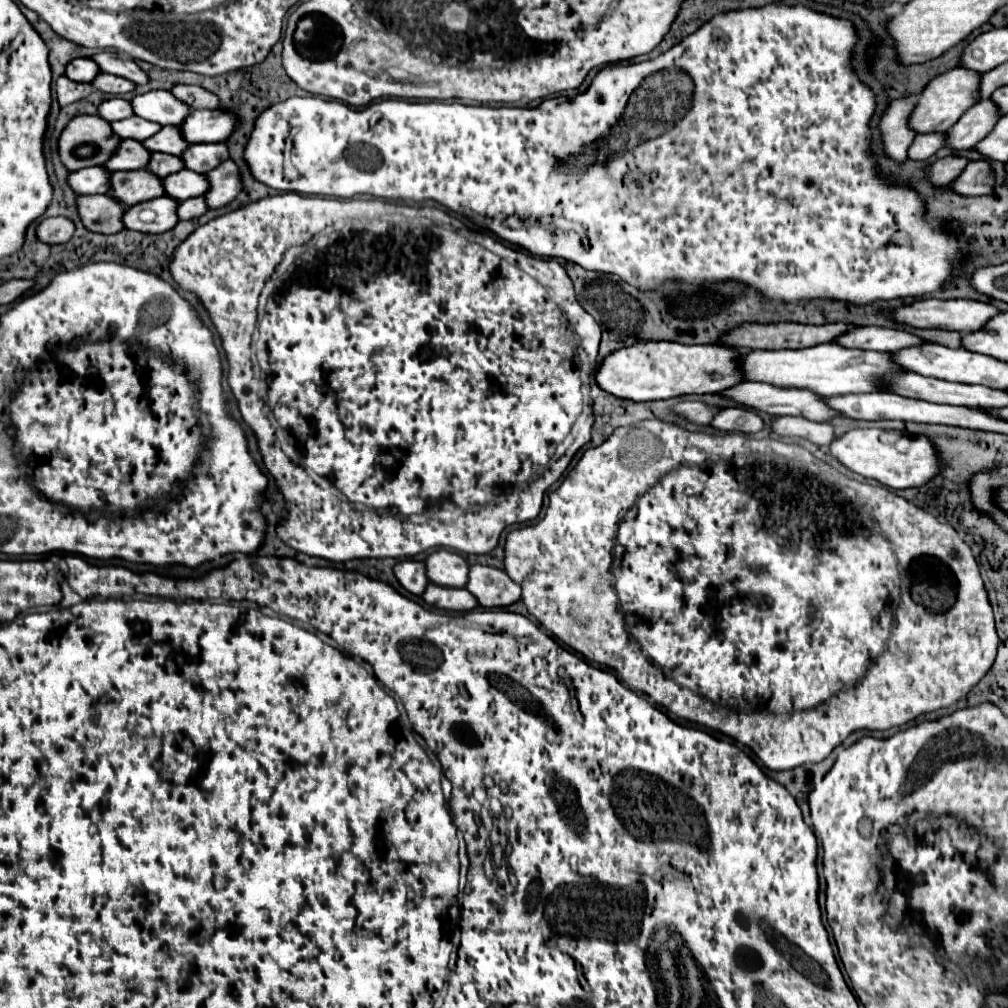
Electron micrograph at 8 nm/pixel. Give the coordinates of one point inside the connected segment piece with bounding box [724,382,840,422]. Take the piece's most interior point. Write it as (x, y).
(765, 397)

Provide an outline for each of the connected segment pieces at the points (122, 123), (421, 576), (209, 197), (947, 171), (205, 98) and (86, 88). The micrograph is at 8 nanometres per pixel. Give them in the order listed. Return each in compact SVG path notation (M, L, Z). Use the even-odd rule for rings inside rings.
M132 116L132 118L124 118L112 124L112 130L120 136L120 138L134 138L134 140L146 140L148 136L154 136L162 126L156 122L148 122L148 120L140 120L140 116Z
M404 560L404 562L398 562L394 566L394 574L396 578L400 580L400 584L412 592L412 594L418 594L422 596L424 594L424 588L430 584L428 576L426 576L426 568L424 568L424 562L416 562L416 560Z
M234 160L222 162L218 168L206 174L210 182L210 190L204 194L206 204L210 208L222 208L228 202L232 202L240 194L240 168Z
M946 156L942 160L936 160L930 166L932 184L936 184L936 186L952 184L962 174L966 164L968 164L968 158L962 158L962 156Z
M176 84L172 88L172 94L180 100L184 100L186 104L190 104L192 108L220 108L220 98L212 92L208 92L206 88L200 86L186 86L186 84Z
M60 76L58 82L56 82L56 92L58 92L60 106L68 106L72 102L78 102L82 98L88 98L92 90L94 90L92 84L74 82L74 80L68 80L66 76Z

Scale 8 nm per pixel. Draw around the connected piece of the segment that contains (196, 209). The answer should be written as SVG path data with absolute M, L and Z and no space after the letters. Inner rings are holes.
M190 198L190 200L184 200L180 204L178 218L180 220L192 220L192 218L198 218L206 212L208 212L208 206L204 204L204 198Z

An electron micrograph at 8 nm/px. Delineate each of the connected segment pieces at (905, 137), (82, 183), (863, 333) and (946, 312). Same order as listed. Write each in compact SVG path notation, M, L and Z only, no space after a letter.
M910 96L892 100L890 108L886 110L886 114L880 122L884 150L888 156L892 156L898 162L906 160L908 148L916 138L916 132L912 132L912 128L908 128L908 116L912 114L912 106L916 108L916 104Z
M90 166L68 176L68 184L80 196L84 194L108 194L108 168Z
M868 326L868 328L854 328L840 336L836 344L848 346L848 348L862 348L862 350L880 350L880 352L896 352L900 348L912 348L920 344L928 344L928 340L914 336L906 330L898 328L880 328L880 326Z
M918 300L892 312L898 322L916 328L958 330L962 334L976 332L1000 310L994 304L978 300Z

